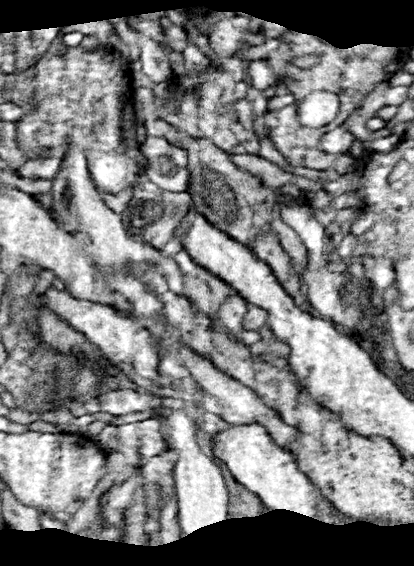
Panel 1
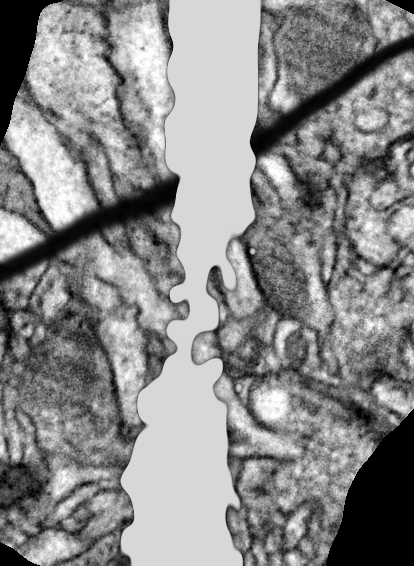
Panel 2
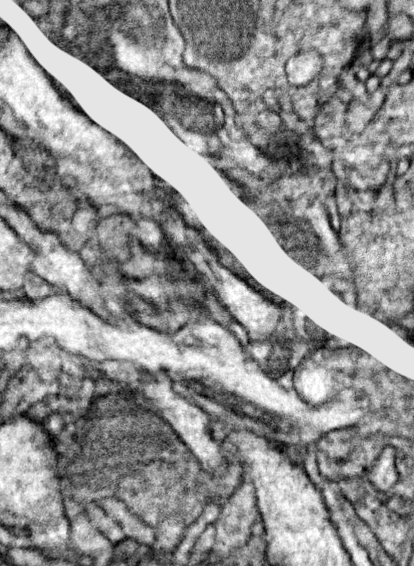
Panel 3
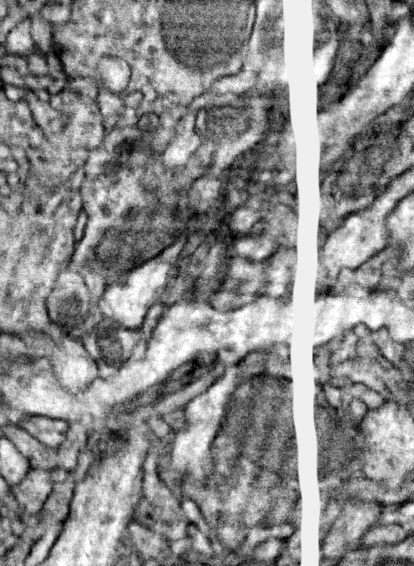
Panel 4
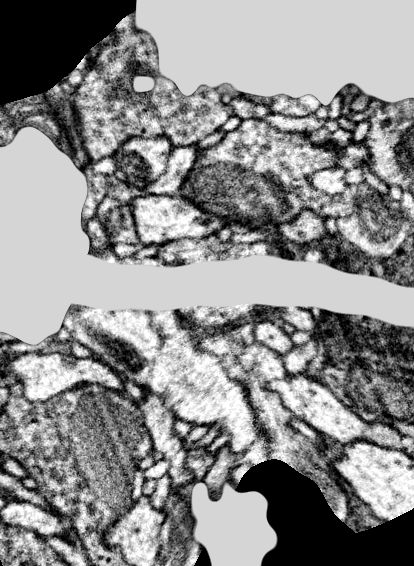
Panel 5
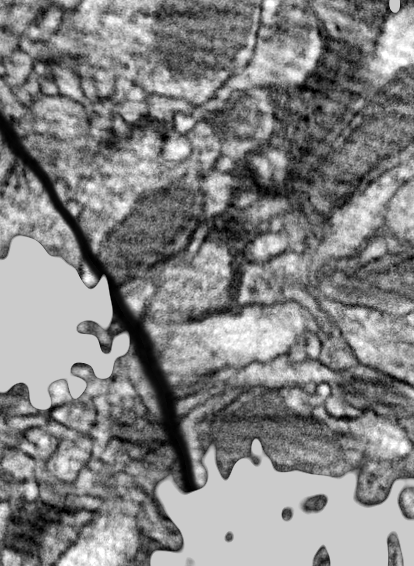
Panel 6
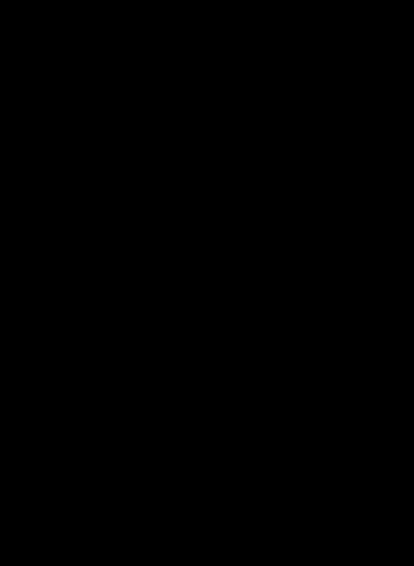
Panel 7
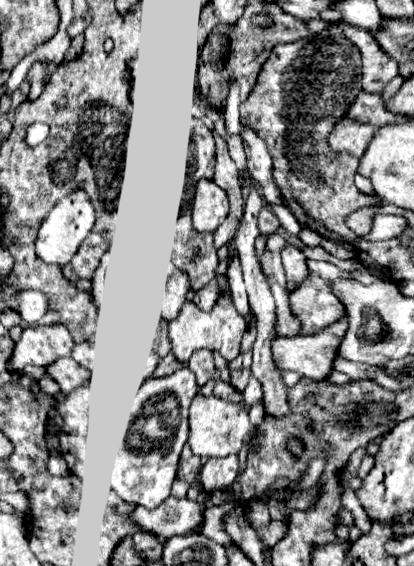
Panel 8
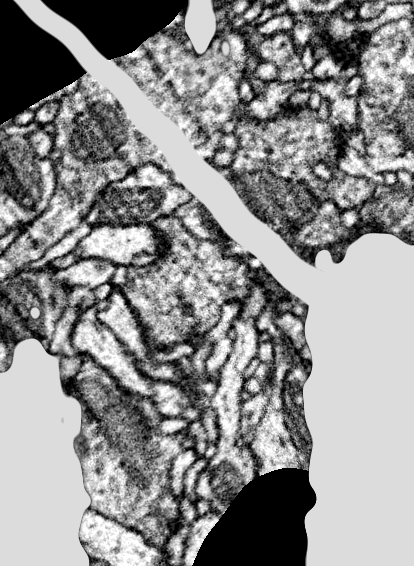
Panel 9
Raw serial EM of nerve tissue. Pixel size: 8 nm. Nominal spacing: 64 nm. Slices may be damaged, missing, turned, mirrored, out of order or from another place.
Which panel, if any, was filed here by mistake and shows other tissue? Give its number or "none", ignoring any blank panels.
8

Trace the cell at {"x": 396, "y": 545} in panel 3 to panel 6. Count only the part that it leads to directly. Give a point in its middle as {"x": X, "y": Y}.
{"x": 74, "y": 455}

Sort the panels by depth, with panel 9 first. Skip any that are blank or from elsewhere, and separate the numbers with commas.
9, 6, 5, 4, 3, 2, 1

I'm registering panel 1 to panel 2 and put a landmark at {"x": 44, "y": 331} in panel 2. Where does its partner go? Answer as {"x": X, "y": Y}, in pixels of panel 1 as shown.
{"x": 93, "y": 405}

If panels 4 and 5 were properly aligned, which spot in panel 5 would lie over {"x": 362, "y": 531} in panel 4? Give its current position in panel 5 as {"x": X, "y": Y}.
{"x": 54, "y": 535}

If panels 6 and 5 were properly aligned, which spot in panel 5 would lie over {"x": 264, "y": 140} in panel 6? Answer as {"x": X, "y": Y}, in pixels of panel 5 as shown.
{"x": 373, "y": 254}

